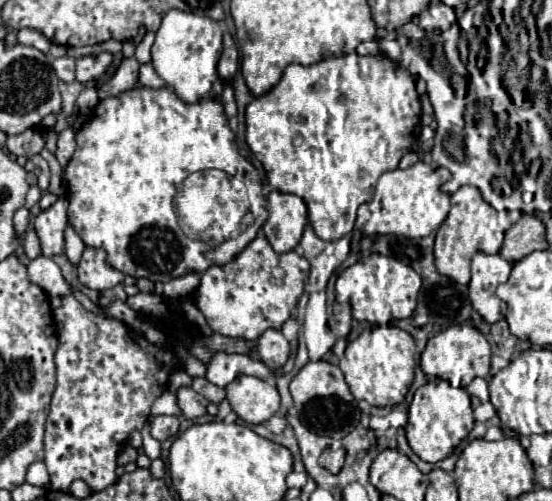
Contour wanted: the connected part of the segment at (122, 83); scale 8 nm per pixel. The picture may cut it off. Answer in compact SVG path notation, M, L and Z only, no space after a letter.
M134 57L124 59L122 65L118 67L118 71L114 73L114 77L98 89L100 99L106 99L108 95L120 95L120 91L128 91L128 87L136 87L138 65L140 63Z

